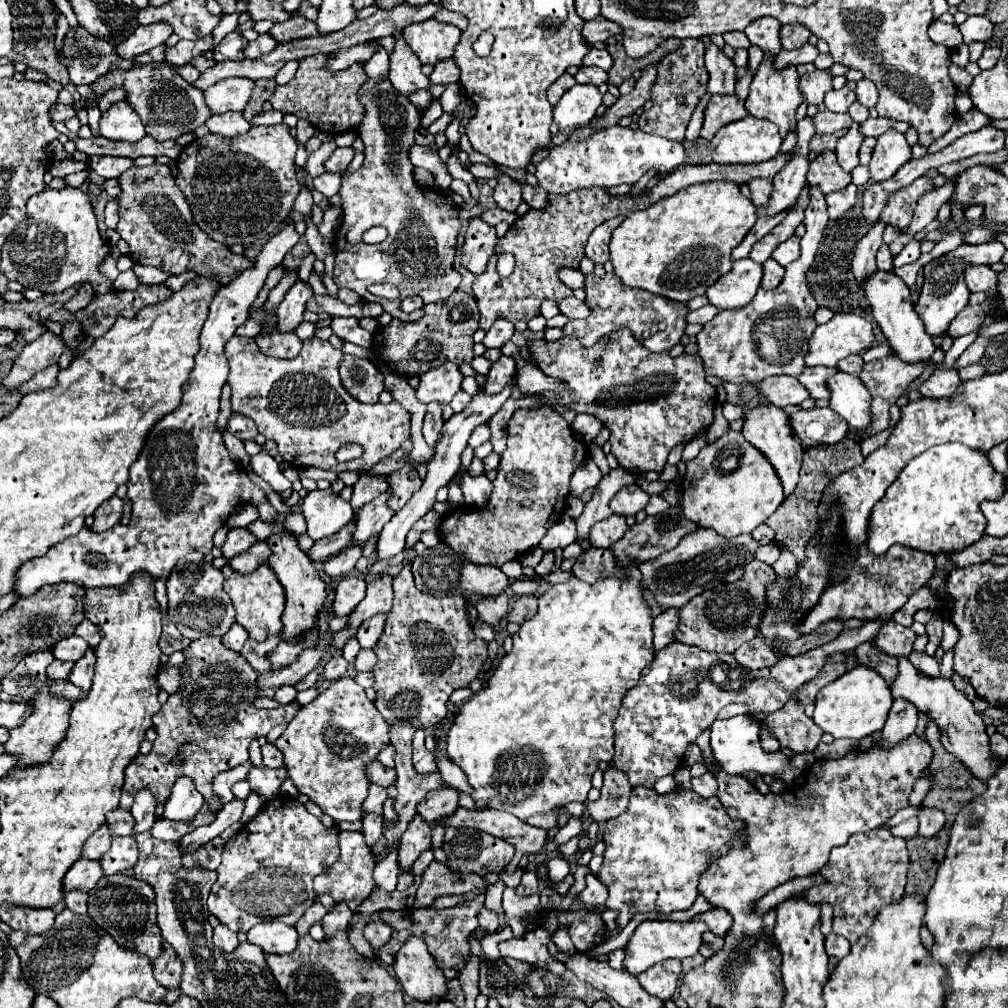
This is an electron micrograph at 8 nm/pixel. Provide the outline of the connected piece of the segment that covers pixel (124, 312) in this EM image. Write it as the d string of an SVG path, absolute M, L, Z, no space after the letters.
M140 284L136 290L128 292L128 290L112 290L108 294L96 294L92 298L92 302L80 310L80 312L68 312L68 310L58 310L54 314L50 314L50 320L52 322L60 322L62 326L68 324L68 322L80 322L82 324L82 332L86 336L92 336L92 338L98 338L102 336L114 322L116 318L134 318L144 306L148 304L156 304L156 302L164 302L166 298L170 296L170 288L164 286L164 284L158 284L158 286L146 286L146 284Z

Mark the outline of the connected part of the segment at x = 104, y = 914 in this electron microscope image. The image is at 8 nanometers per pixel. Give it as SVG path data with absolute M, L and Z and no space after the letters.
M114 874L114 876L102 876L100 882L88 892L88 896L90 896L88 914L94 918L94 922L100 928L104 928L108 934L112 934L116 942L120 942L122 946L134 948L140 954L152 958L156 980L162 986L166 986L168 990L178 988L180 976L184 972L184 964L160 934L160 928L156 924L156 902L154 902L152 886L134 876Z

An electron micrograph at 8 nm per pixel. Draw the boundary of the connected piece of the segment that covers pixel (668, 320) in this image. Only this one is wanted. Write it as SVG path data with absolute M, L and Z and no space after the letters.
M586 274L586 304L592 308L592 314L584 320L568 320L568 324L562 328L564 336L576 338L582 346L594 346L598 340L628 328L636 340L642 340L642 346L646 346L650 352L664 352L672 350L680 338L684 336L684 330L688 326L686 314L688 306L682 302L670 302L668 298L658 298L658 294L650 294L648 290L630 288L614 274L606 274L598 278L596 274Z

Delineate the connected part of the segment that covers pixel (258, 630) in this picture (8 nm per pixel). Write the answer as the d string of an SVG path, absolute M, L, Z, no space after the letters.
M264 564L260 566L260 570L256 570L256 574L232 574L226 582L224 582L224 592L230 594L232 604L236 608L236 622L240 626L244 626L244 630L250 634L252 640L256 642L264 642L268 636L272 634L280 634L284 624L282 624L282 612L284 612L284 588L280 586L280 582L276 582L276 576L272 574L272 570Z

